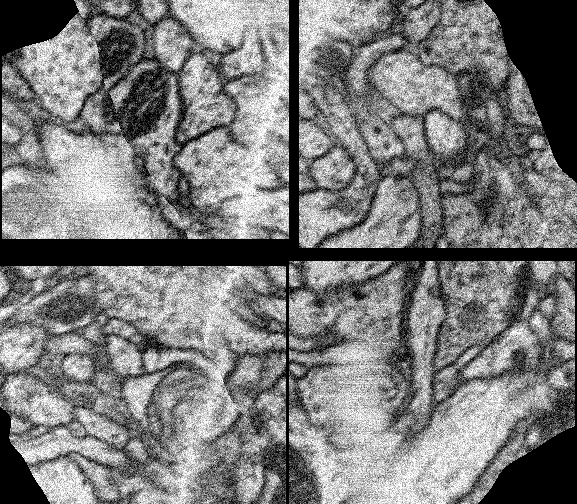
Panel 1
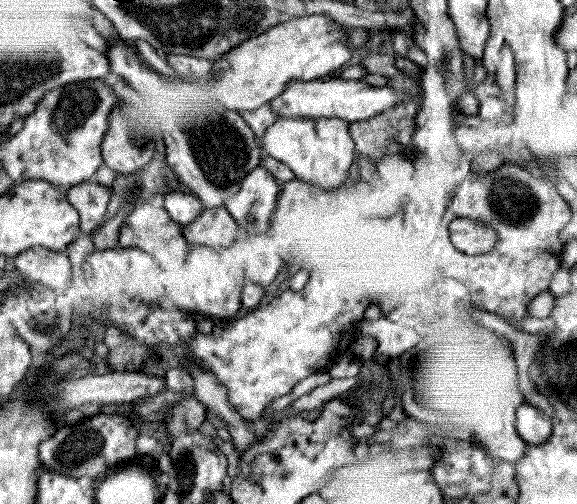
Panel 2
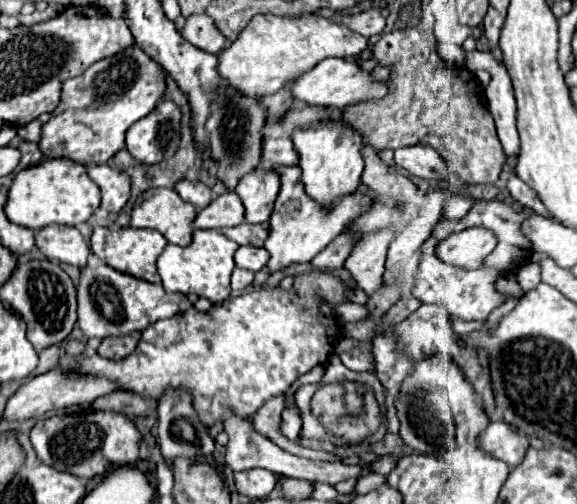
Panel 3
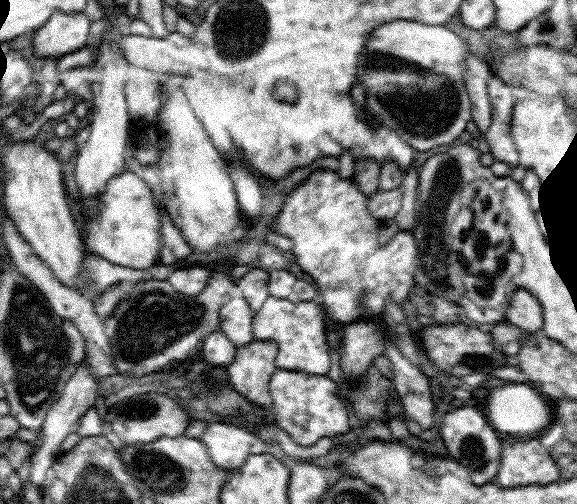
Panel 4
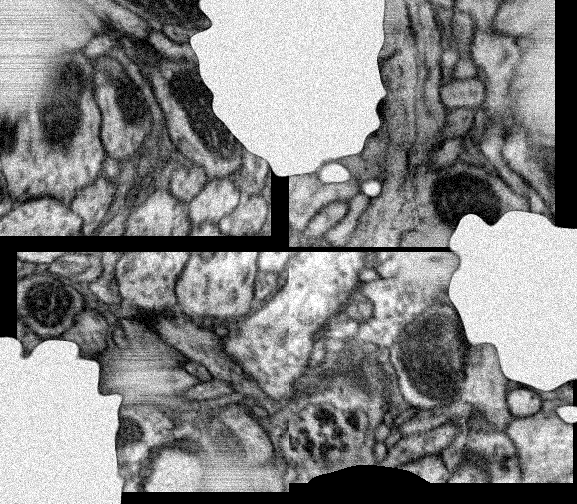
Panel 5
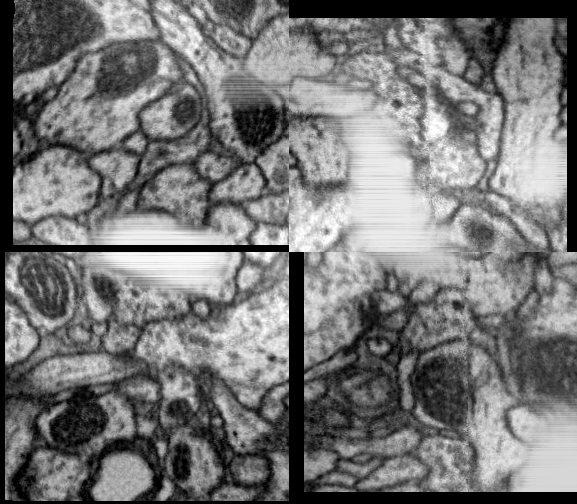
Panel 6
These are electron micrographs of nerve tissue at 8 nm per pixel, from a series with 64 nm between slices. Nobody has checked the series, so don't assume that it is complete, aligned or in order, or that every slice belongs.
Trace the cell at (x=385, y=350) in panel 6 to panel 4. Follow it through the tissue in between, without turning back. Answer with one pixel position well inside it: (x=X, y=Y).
(x=388, y=205)

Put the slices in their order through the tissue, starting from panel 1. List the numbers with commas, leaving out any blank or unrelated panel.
1, 3, 6, 2, 5, 4

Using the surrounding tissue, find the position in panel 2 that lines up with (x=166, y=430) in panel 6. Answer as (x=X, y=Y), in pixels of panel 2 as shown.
(x=170, y=451)

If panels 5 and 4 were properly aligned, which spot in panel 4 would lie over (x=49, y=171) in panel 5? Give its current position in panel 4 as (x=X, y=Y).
(x=194, y=488)

